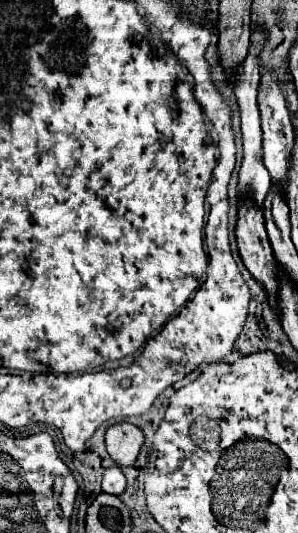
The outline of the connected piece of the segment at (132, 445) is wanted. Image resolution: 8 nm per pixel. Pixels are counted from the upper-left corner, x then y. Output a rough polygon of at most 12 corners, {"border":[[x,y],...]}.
{"border":[[130,423],[106,431],[106,449],[120,467],[136,461],[142,431]]}

